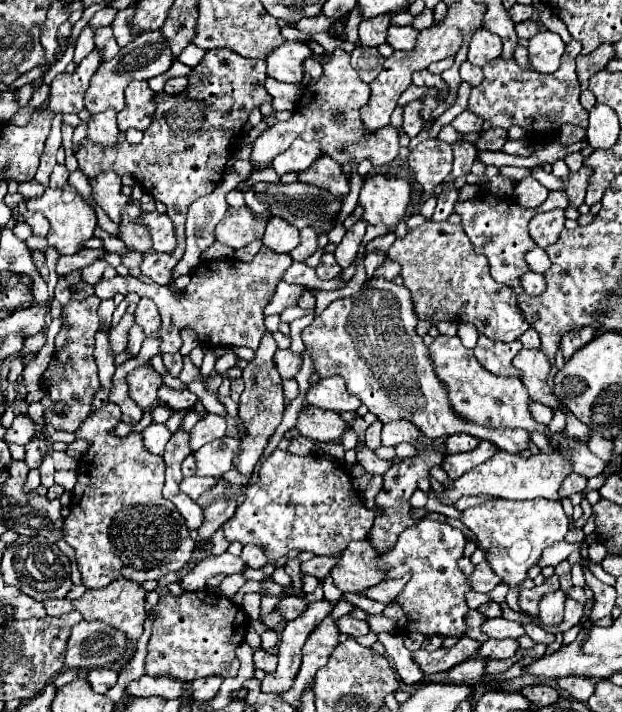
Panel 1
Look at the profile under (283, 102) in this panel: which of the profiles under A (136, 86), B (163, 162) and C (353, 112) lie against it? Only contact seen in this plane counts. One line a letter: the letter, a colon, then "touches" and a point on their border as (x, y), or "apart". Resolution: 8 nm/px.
A: apart
B: touches (267, 90)
C: touches (299, 99)

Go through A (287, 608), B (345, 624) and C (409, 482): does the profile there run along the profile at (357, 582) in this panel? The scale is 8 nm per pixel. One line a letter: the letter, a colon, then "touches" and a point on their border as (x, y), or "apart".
A: apart
B: apart
C: touches (374, 545)

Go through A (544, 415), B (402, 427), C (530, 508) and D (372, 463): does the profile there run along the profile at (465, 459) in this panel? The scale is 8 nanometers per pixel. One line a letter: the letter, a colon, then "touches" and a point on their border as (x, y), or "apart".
A: apart
B: apart
C: apart
D: apart

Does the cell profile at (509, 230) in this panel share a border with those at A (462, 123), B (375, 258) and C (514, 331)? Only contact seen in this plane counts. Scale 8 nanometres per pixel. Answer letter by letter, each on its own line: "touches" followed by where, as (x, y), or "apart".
A: apart
B: apart
C: touches (485, 256)

